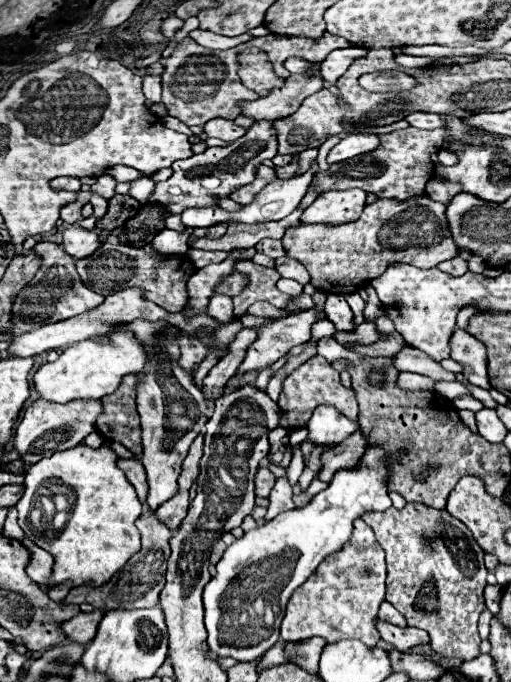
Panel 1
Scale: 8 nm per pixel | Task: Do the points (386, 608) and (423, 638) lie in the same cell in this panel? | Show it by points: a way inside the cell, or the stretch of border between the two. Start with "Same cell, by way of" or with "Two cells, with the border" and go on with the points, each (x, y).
Two cells, with the border (378, 619), (389, 624), (393, 624), (393, 626), (398, 626), (399, 628), (406, 628), (407, 626)

